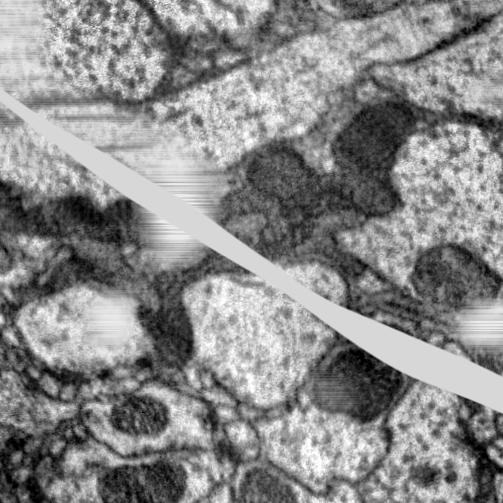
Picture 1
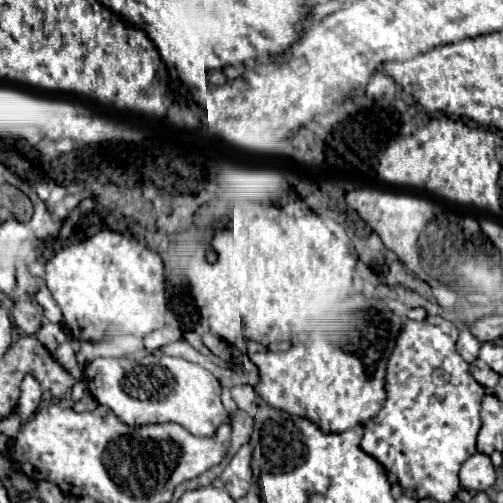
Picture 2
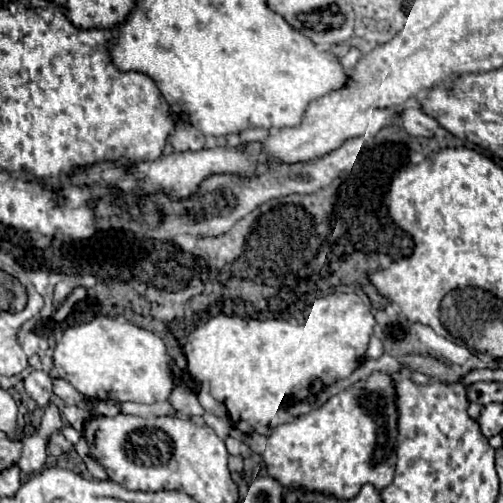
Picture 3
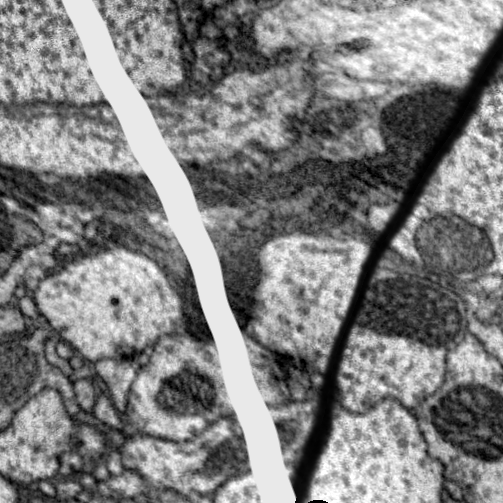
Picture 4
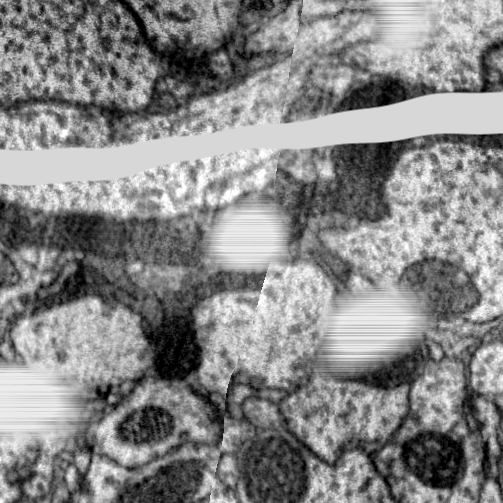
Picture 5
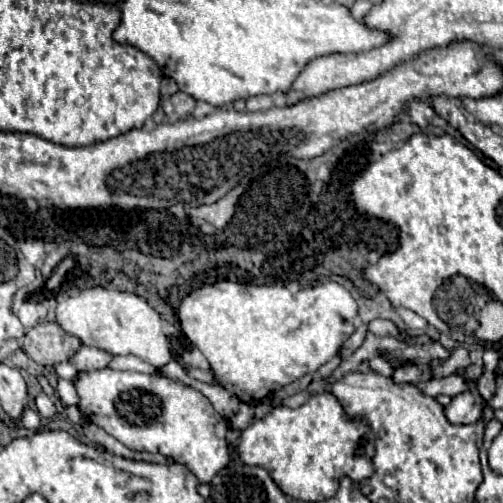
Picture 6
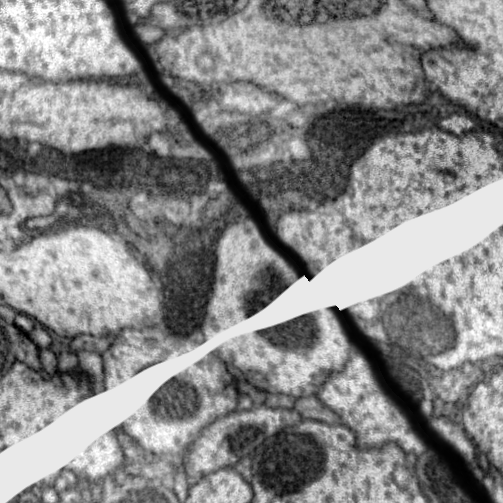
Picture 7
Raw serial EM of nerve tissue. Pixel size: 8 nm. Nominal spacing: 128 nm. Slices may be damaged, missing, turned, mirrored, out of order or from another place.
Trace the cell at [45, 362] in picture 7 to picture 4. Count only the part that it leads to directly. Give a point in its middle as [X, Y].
[84, 389]

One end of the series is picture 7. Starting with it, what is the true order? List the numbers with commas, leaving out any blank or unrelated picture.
7, 4, 5, 1, 2, 3, 6

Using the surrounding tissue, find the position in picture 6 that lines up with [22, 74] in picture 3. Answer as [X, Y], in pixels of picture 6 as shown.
[13, 35]

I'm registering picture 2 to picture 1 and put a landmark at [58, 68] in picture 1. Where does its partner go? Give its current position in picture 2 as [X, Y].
[65, 78]

